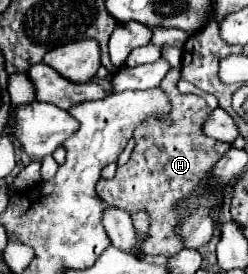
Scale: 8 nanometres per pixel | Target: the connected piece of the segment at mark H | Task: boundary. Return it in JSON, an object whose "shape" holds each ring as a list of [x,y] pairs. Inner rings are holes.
{"shape":[[[170,69],[160,84],[172,101],[170,117],[144,121],[136,131],[136,145],[132,149],[130,161],[116,169],[116,175],[108,181],[100,179],[96,193],[108,207],[126,209],[128,213],[146,211],[150,217],[150,233],[142,241],[144,255],[164,255],[174,257],[182,249],[182,241],[174,235],[174,201],[180,201],[184,195],[192,193],[196,185],[208,175],[210,165],[218,161],[228,149],[230,143],[214,141],[202,133],[202,121],[210,115],[210,109],[202,97],[182,95],[176,87],[180,79],[180,69]]]}

